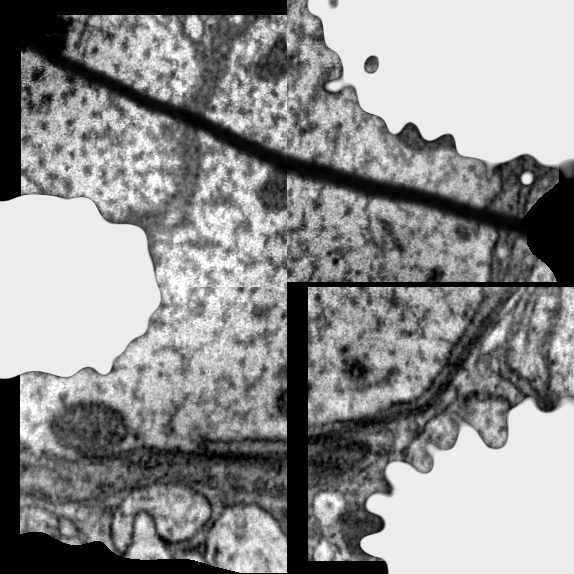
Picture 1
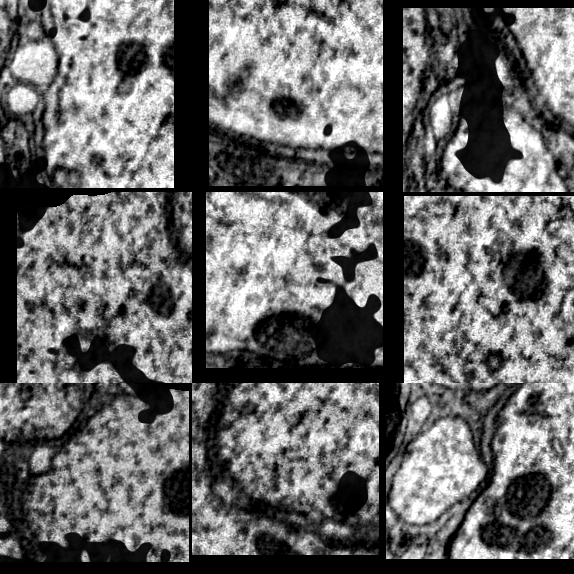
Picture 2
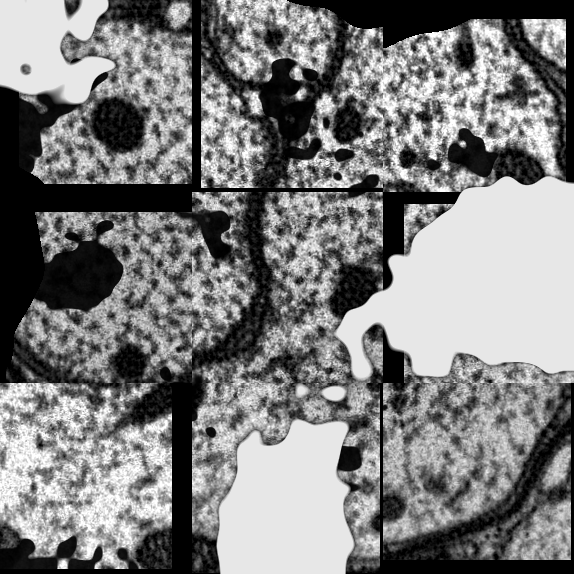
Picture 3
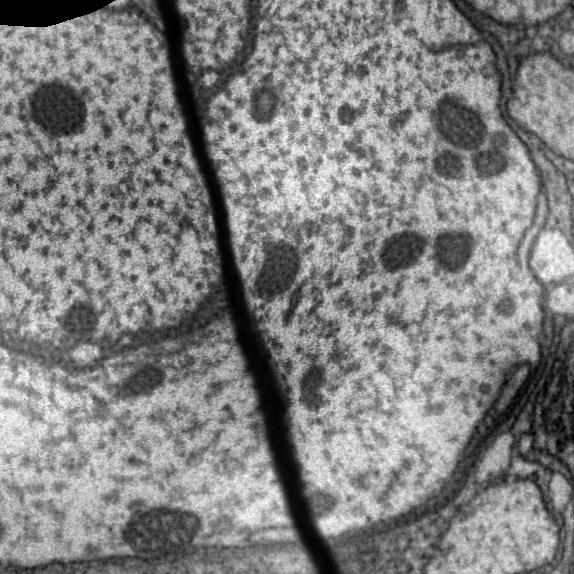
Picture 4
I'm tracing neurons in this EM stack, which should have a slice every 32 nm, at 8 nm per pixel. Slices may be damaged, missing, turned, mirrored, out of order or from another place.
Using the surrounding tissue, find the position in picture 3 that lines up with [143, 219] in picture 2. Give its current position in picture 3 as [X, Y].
[367, 47]

